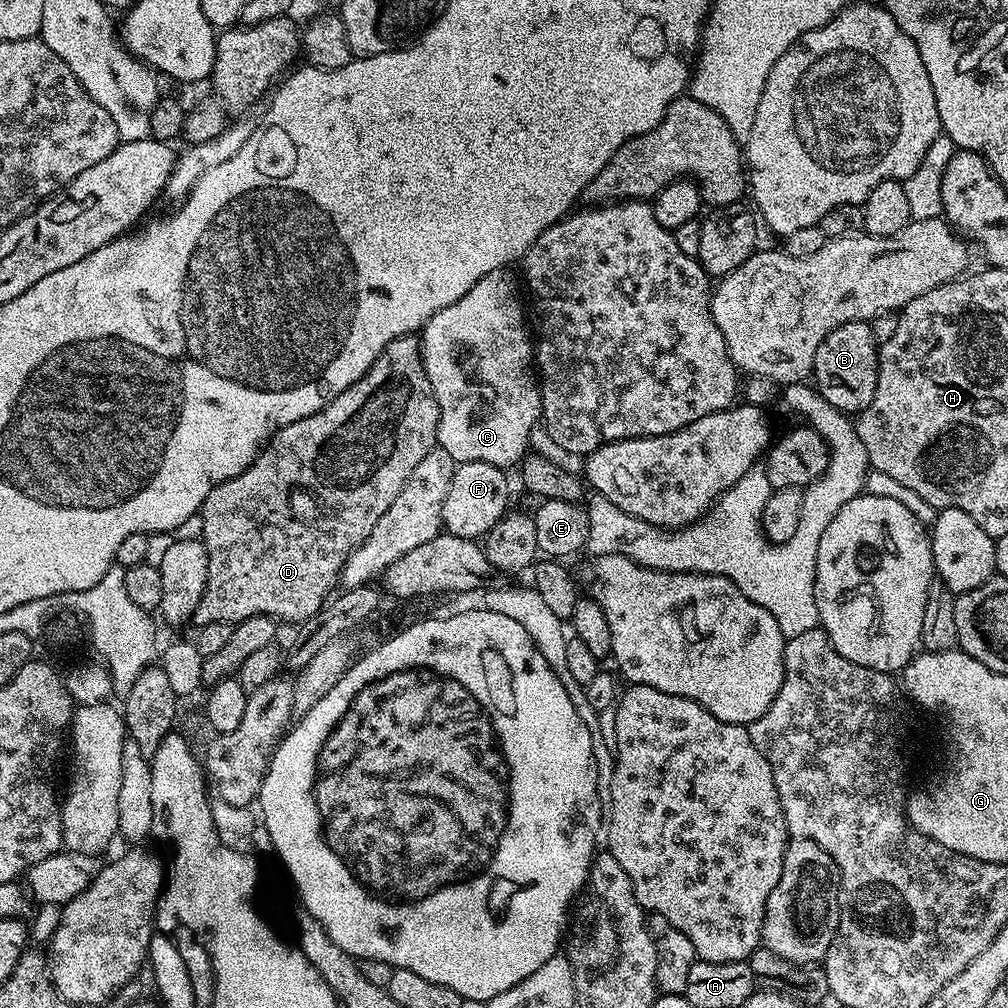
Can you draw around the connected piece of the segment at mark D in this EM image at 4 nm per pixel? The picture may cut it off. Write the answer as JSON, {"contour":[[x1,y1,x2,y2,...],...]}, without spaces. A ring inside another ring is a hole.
{"contour":[[412,334,394,338,394,342,390,342,390,346,386,346,386,350,382,350,382,354,378,354,374,366,370,366,370,370,366,370,366,374,362,374,362,378,358,378,358,382,354,382,354,386,342,390,342,394,338,394,338,398,334,398,334,402,327,404,321,412,315,412,298,422,290,422,290,426,279,428,260,449,254,462,250,462,250,466,246,466,246,470,242,470,242,474,238,474,233,480,222,482,214,490,210,490,206,502,198,513,201,532,199,535,202,537,202,543,208,555,208,577,206,578,206,590,191,616,191,623,196,626,210,622,226,622,234,625,246,618,271,616,277,622,289,620,292,626,296,626,310,619,333,595,346,558,350,558,352,551,358,546,362,546,362,542,370,534,370,530,374,530,378,518,382,518,382,514,386,514,386,510,390,510,390,502,394,502,394,498,398,498,402,486,406,486,406,478,410,478,410,474,414,474,414,466,418,466,418,462,422,462,422,458,426,458,426,454,430,454,432,449,437,447,437,430,438,402,434,398,430,378,426,378,426,370,420,357,420,341]]}

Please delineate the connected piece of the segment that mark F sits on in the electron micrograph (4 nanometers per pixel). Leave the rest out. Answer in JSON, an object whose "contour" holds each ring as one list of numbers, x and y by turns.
{"contour":[[490,462,457,464,454,478,450,478,450,491,442,502,443,531,463,540,479,541,509,511,508,480,505,469]]}

